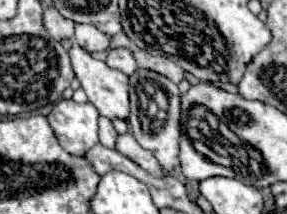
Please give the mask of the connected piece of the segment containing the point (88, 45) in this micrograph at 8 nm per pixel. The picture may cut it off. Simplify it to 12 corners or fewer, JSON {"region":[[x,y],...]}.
{"region":[[75,25],[75,41],[89,53],[109,47],[109,35]]}

